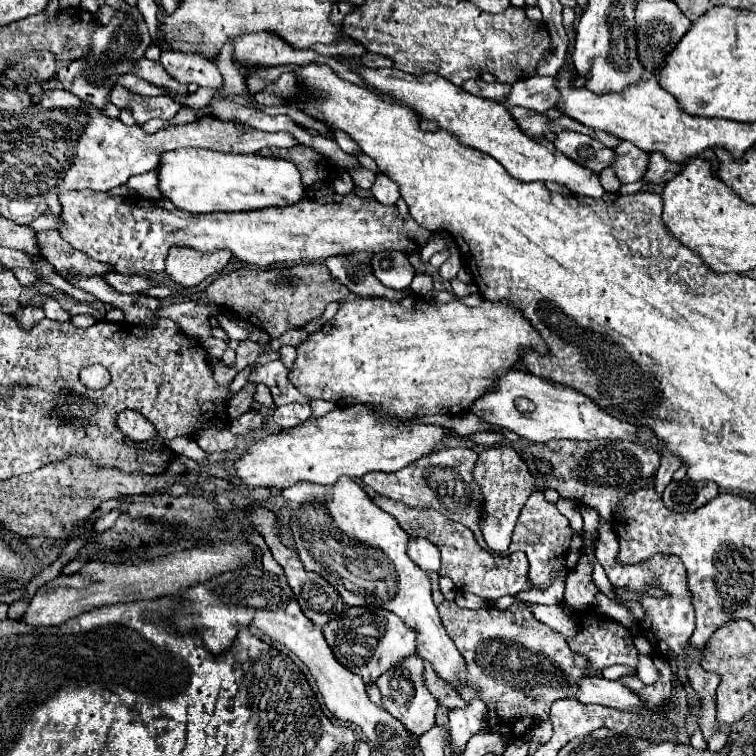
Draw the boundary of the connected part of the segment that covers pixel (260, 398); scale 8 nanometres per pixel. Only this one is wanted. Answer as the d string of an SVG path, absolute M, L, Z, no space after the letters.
M258 384L258 388L256 388L256 394L254 394L254 400L256 400L256 402L260 402L264 408L274 408L272 394L270 394L268 386L264 386L264 384Z

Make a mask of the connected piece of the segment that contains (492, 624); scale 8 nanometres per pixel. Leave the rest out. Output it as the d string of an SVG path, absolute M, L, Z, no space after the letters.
M437 573L431 575L432 599L442 624L460 650L464 662L466 662L466 674L460 678L468 682L470 688L476 688L480 694L480 700L488 706L488 732L500 734L506 740L524 736L534 724L544 722L550 718L550 706L560 698L572 698L578 688L578 680L586 676L588 672L588 658L584 654L576 654L568 648L564 636L548 628L546 624L538 622L532 612L524 604L512 604L506 610L496 608L482 608L482 610L464 610L456 606L454 602L448 602L440 592L439 578Z

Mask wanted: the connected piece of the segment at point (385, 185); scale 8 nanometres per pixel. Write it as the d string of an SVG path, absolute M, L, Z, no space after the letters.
M382 172L376 174L376 180L370 188L372 196L382 202L382 204L396 204L396 200L400 198L400 190L398 190L398 184L394 184L388 176L384 176Z

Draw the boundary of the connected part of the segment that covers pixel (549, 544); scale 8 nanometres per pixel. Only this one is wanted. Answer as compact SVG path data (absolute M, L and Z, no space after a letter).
M538 490L528 498L526 506L522 508L522 512L518 516L518 526L514 528L512 544L508 550L526 552L529 561L530 584L534 588L546 590L552 584L552 572L566 574L574 568L576 560L580 558L580 542L582 542L582 536L570 528L568 520L558 512L558 508L554 504L546 502L544 494Z

